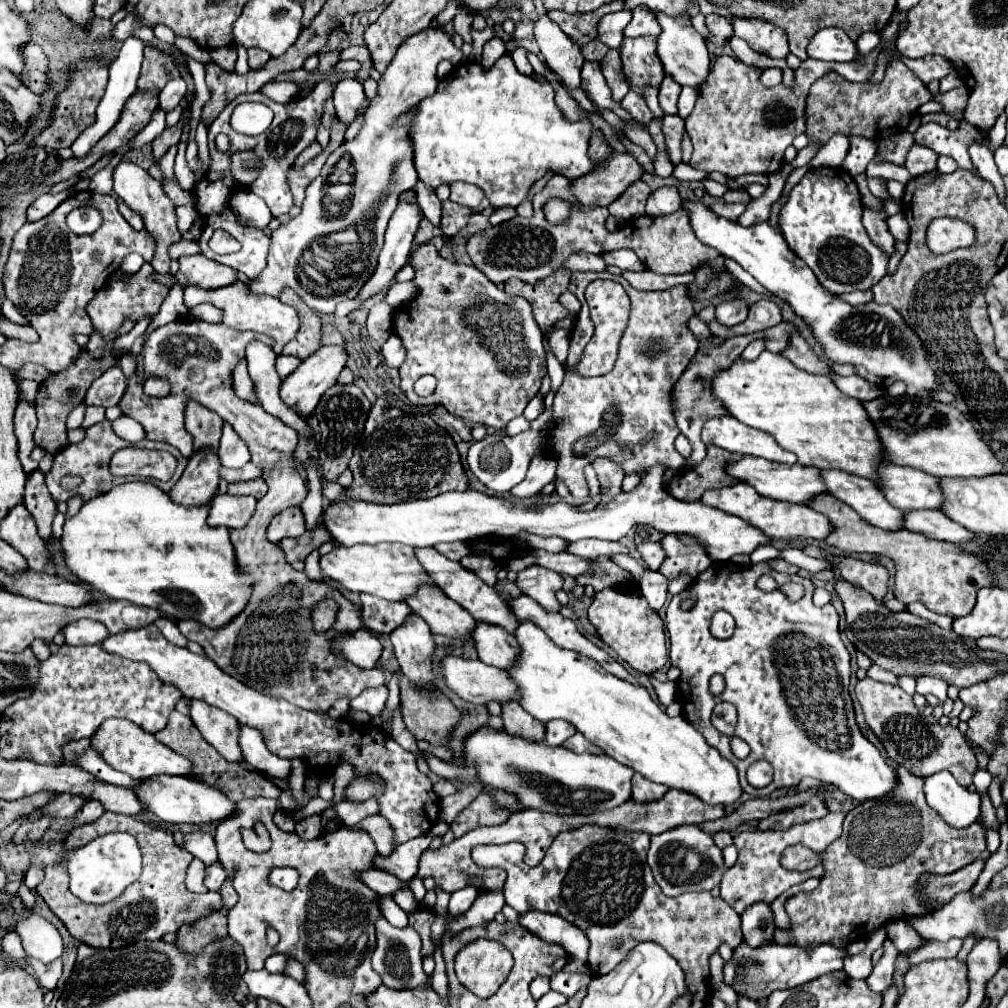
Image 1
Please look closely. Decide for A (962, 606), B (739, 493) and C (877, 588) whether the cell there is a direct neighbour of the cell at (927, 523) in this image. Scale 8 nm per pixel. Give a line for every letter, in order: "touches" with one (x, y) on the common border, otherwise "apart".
A: touches (932, 538)
B: apart
C: apart

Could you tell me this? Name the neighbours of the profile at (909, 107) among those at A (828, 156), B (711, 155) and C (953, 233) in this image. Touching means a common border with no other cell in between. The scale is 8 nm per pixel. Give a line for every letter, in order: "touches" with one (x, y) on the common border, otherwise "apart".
A: touches (836, 134)
B: touches (819, 78)
C: apart

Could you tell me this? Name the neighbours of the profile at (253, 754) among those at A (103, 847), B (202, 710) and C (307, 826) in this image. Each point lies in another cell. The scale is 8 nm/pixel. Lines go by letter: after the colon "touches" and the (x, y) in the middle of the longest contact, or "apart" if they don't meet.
A: apart
B: touches (239, 744)
C: apart

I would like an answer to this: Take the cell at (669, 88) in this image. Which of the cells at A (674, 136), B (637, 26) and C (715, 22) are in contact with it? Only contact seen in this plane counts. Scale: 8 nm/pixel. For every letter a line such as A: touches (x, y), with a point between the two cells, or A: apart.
A: touches (670, 114)
B: apart
C: apart

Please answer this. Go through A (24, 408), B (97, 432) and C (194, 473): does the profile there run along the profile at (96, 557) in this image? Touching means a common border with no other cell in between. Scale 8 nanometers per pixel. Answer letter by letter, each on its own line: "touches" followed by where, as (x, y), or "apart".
A: apart
B: touches (107, 491)
C: touches (183, 505)

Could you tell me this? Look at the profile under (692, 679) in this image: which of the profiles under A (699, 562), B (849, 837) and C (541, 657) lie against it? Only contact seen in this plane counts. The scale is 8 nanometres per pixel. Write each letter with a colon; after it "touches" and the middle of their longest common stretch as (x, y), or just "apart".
A: touches (703, 570)
B: touches (889, 793)
C: touches (716, 749)

